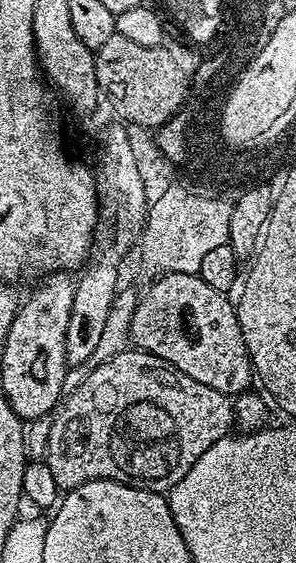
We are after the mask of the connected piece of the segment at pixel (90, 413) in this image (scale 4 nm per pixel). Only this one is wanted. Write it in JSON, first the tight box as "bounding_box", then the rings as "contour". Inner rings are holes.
{"bounding_box":[44,348,234,494],"contour":[[[127,348],[97,363],[93,369],[75,390],[61,399],[50,418],[44,461],[52,471],[59,491],[74,490],[92,480],[112,480],[132,488],[166,494],[188,476],[188,468],[192,468],[216,440],[231,433],[234,426],[231,395],[216,392],[216,388],[192,380],[192,376],[184,376],[180,368],[160,360],[160,356],[152,356],[147,350]]]}

